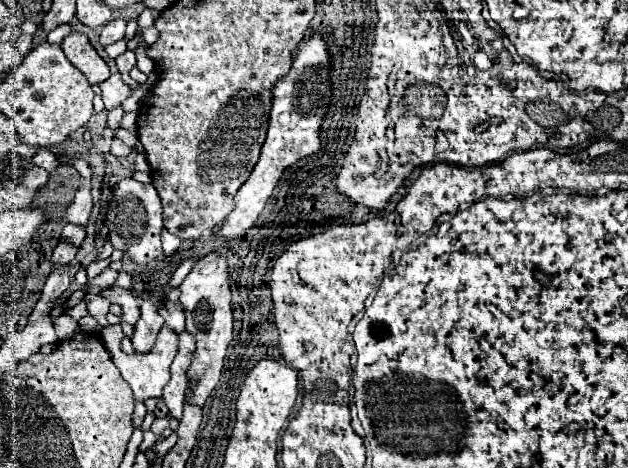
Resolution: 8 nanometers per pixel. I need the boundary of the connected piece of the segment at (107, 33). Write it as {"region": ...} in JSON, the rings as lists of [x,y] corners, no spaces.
{"region":[[[116,18],[116,20],[110,20],[104,28],[102,28],[102,34],[100,34],[100,44],[102,46],[108,46],[116,40],[122,40],[124,38],[124,32],[126,32],[126,20],[124,18]]]}

